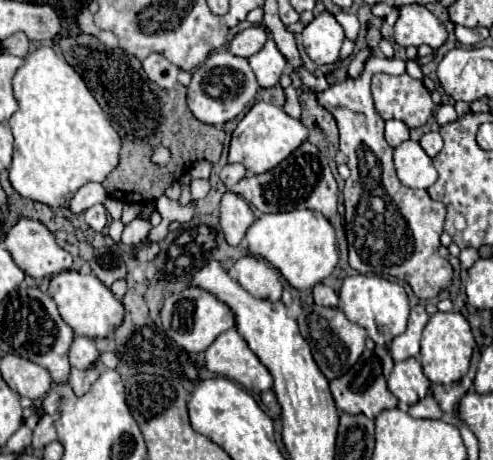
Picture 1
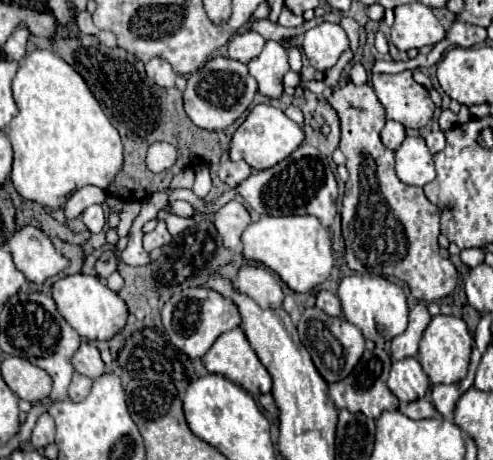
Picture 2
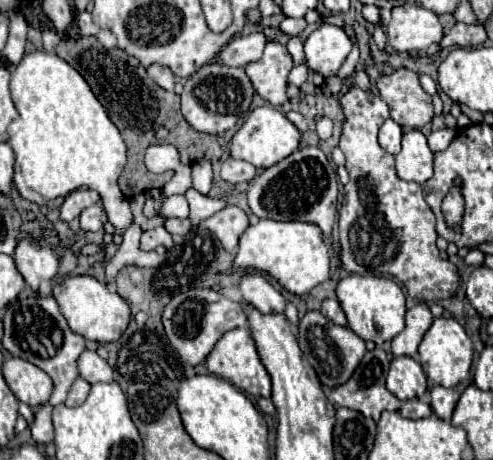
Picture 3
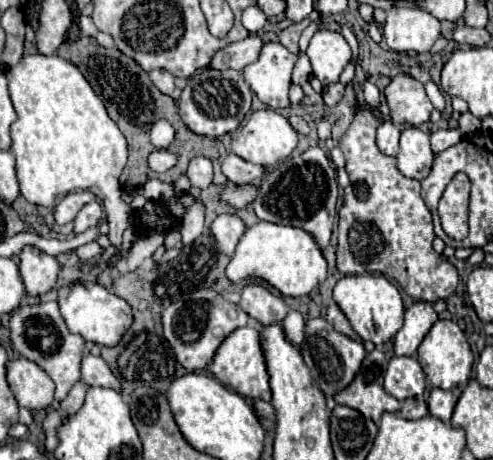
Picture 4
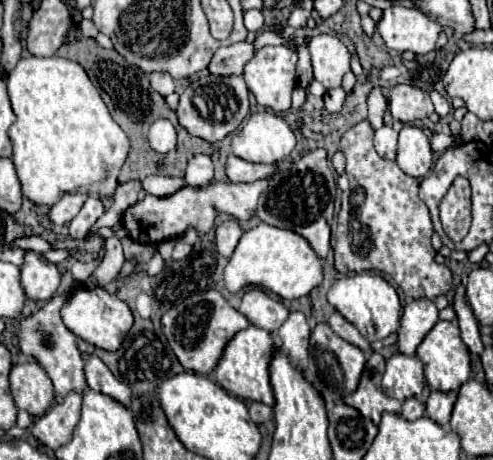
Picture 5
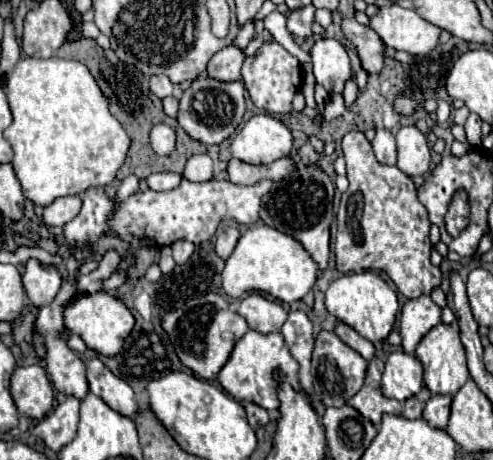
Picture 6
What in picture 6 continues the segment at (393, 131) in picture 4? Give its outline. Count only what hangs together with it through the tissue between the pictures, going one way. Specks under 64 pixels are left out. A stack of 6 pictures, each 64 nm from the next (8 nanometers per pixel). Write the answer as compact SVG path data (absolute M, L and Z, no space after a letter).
M376 130L376 138L372 140L374 154L380 164L396 164L396 138L390 130Z

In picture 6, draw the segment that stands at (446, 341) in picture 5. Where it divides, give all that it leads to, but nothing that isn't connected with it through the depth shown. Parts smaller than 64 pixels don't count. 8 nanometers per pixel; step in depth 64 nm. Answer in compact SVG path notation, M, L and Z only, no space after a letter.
M438 324L434 326L418 344L416 358L424 366L424 382L432 394L450 394L454 396L462 384L470 378L468 366L466 366L466 352L458 336L458 328L454 324Z

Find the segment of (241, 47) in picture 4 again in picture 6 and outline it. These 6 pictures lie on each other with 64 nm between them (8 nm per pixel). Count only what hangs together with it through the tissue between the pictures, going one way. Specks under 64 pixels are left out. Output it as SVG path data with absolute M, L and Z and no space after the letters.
M234 44L218 50L212 56L212 60L208 62L210 78L216 78L216 80L238 80L244 58L246 58L244 50L240 46L234 46Z

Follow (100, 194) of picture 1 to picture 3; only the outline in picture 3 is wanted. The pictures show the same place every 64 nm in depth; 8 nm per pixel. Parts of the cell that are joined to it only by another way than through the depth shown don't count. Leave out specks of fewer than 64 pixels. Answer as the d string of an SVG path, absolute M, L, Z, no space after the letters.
M80 188L80 190L66 196L66 200L64 200L62 208L60 208L60 218L64 222L70 222L70 220L78 218L84 208L88 208L88 206L92 206L96 202L100 202L100 194L96 190Z

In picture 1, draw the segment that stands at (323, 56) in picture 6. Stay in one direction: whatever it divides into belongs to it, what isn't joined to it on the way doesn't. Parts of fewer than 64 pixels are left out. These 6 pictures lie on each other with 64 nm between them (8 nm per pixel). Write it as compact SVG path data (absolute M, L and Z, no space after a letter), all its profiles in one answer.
M322 10L318 16L314 16L314 20L302 30L304 50L320 66L338 58L342 40L344 30L328 10Z

